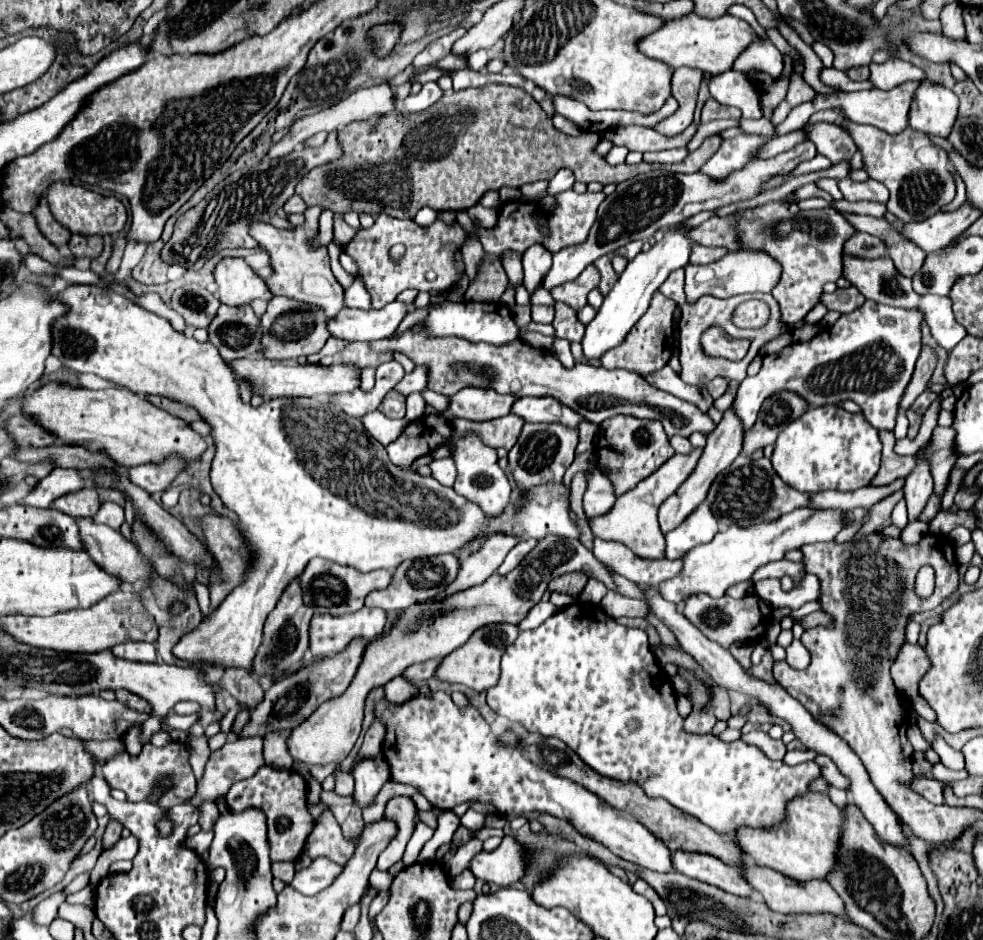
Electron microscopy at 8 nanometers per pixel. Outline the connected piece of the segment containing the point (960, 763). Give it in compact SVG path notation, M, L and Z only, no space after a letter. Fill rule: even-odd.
M938 738L938 742L934 744L934 750L940 754L944 766L948 766L948 768L952 768L952 770L964 768L964 764L966 764L966 762L964 762L964 754L952 750L952 748L942 740L942 738Z

